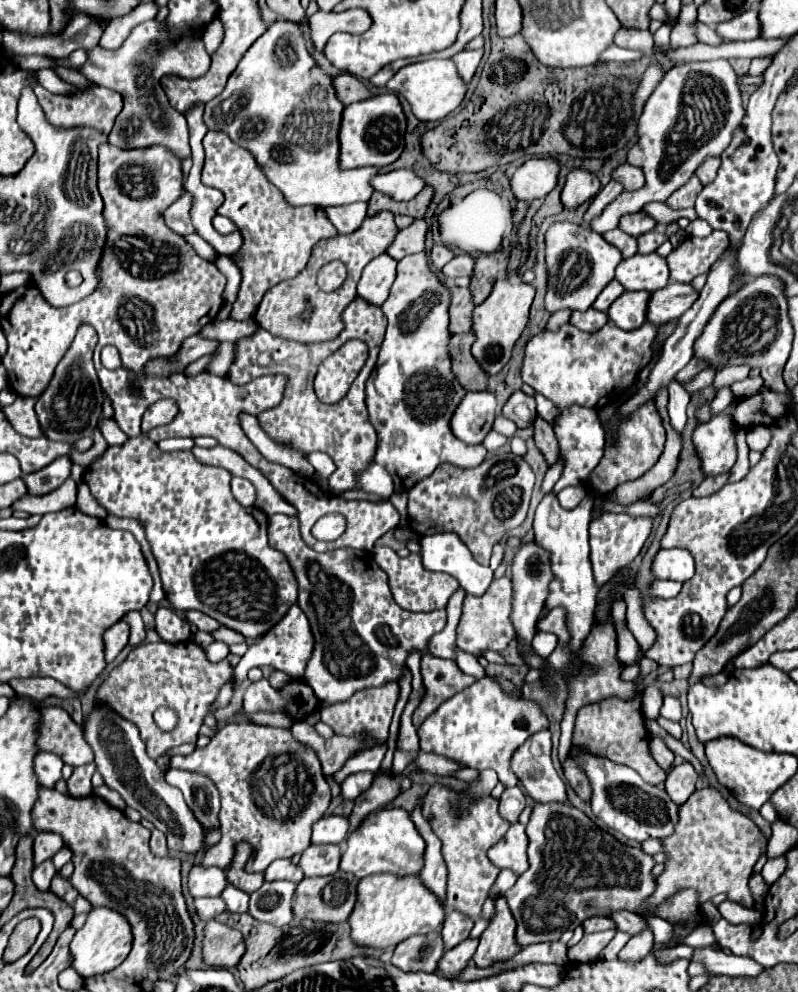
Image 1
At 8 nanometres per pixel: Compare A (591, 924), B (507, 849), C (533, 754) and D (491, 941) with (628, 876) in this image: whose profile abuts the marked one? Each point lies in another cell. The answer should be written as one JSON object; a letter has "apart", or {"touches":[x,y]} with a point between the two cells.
{"A":{"touches":[594,916]},"B":{"touches":[526,851]},"C":{"touches":[549,802]},"D":{"touches":[515,920]}}

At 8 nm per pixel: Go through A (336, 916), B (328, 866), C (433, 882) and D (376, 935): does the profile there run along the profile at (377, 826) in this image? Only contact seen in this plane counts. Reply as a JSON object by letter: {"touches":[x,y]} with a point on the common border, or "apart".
{"A":{"touches":[349,873]},"B":{"touches":[340,857]},"C":{"touches":[423,840]},"D":{"touches":[389,873]}}

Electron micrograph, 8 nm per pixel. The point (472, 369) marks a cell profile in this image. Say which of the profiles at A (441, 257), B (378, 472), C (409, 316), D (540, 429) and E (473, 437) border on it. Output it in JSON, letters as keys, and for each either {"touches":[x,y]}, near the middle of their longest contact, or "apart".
{"A":"apart","B":"apart","C":{"touches":[450,366]},"D":"apart","E":{"touches":[476,391]}}

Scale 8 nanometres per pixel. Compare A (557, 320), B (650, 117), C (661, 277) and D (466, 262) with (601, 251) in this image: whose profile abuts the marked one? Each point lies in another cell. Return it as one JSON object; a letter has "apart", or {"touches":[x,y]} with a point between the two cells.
{"A":{"touches":[561,309]},"B":{"touches":[594,230]},"C":{"touches":[616,266]},"D":"apart"}

